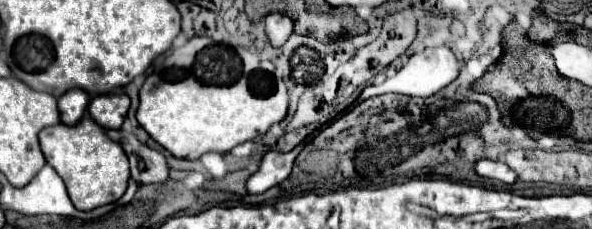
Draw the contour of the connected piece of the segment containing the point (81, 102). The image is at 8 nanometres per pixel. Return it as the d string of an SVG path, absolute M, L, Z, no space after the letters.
M78 89L66 91L66 95L62 95L58 99L60 121L64 125L76 125L82 119L82 115L88 107L88 101L90 101L90 97L86 95L86 91L78 91Z

